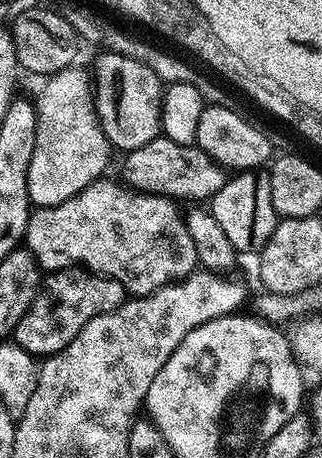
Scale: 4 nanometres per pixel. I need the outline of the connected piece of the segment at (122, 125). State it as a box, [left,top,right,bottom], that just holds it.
[91,52,163,152]

